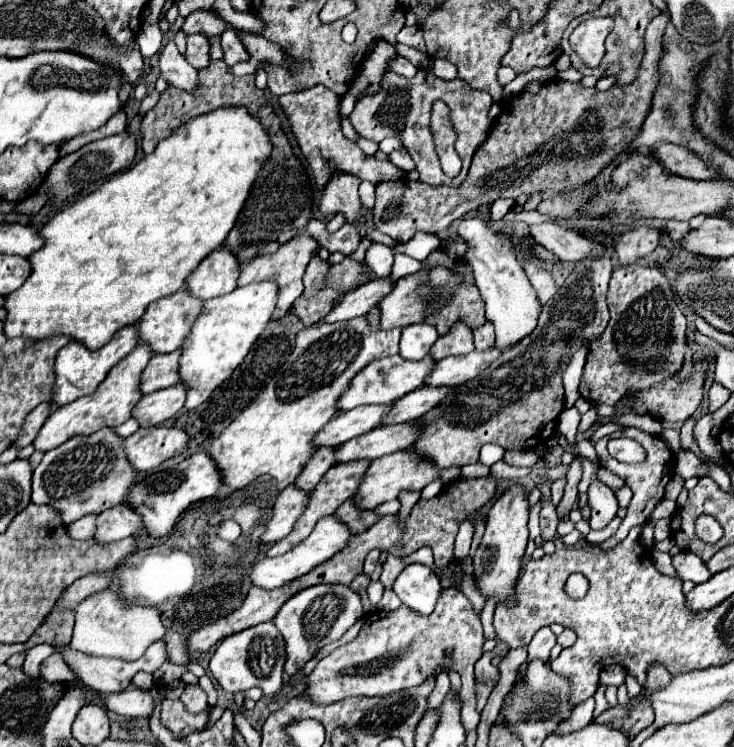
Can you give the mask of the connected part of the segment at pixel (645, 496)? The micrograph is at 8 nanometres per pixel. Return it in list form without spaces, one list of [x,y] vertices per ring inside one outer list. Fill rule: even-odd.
[[[626,427],[626,429],[620,431],[620,435],[622,435],[622,437],[632,437],[632,439],[636,439],[636,441],[646,449],[646,459],[644,459],[642,463],[620,463],[620,461],[616,461],[614,457],[610,457],[610,453],[606,451],[606,441],[612,439],[612,437],[618,437],[618,431],[612,433],[612,435],[608,435],[608,437],[602,437],[602,439],[594,445],[594,447],[596,447],[596,453],[598,453],[598,459],[600,459],[600,465],[606,467],[606,469],[610,469],[610,471],[616,473],[618,477],[622,477],[622,479],[626,481],[626,485],[634,491],[634,497],[632,497],[632,501],[630,501],[630,505],[628,505],[628,513],[626,513],[622,525],[618,527],[618,531],[616,531],[608,541],[602,543],[604,547],[614,547],[614,545],[618,545],[618,543],[628,535],[628,531],[630,531],[634,525],[646,523],[650,511],[654,509],[654,505],[656,505],[656,503],[662,499],[662,495],[664,495],[664,487],[666,487],[666,483],[668,483],[668,473],[672,471],[672,461],[674,461],[672,451],[666,447],[666,443],[662,441],[662,437],[658,437],[658,435],[650,435],[650,433],[640,431],[640,429],[636,429],[636,427]]]

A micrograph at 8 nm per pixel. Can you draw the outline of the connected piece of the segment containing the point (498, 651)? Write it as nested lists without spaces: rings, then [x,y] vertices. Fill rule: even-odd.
[[[498,641],[498,645],[492,651],[484,653],[476,661],[476,679],[480,683],[492,681],[496,685],[498,683],[498,661],[504,659],[504,655],[508,655],[508,651],[510,651],[510,647],[506,643],[502,643],[502,641]]]

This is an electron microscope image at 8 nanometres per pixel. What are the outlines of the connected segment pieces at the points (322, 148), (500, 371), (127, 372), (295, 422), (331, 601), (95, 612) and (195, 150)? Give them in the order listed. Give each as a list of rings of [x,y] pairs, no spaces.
[[[316,85],[312,89],[304,89],[300,93],[290,93],[290,95],[282,95],[278,97],[280,105],[284,107],[284,111],[290,117],[290,125],[292,131],[298,139],[298,145],[302,149],[302,155],[306,155],[316,185],[320,189],[324,189],[326,181],[332,175],[332,169],[338,171],[346,171],[346,173],[354,173],[360,179],[368,179],[372,183],[382,183],[382,181],[390,181],[390,179],[398,179],[404,177],[406,173],[398,167],[394,167],[390,161],[378,161],[366,153],[360,151],[360,147],[346,139],[340,131],[340,119],[338,119],[338,105],[340,105],[340,97],[334,95],[330,89]]]
[[[608,247],[608,253],[596,261],[578,261],[558,293],[542,307],[538,325],[528,337],[508,347],[482,375],[462,383],[456,395],[418,419],[424,425],[414,445],[418,451],[426,447],[438,467],[464,467],[478,461],[480,447],[486,443],[522,451],[558,435],[554,429],[564,409],[562,373],[570,357],[578,349],[588,349],[608,325],[606,289],[612,275],[612,251]]]
[[[140,343],[126,359],[122,359],[122,363],[118,363],[110,371],[110,375],[100,383],[100,387],[92,395],[80,397],[74,403],[58,407],[48,417],[46,425],[40,429],[38,437],[34,439],[34,447],[40,451],[48,451],[48,449],[62,445],[64,441],[68,441],[74,435],[92,435],[92,433],[100,431],[102,427],[118,427],[124,421],[128,421],[132,417],[136,403],[142,399],[140,377],[150,359],[152,359],[152,349],[146,343]]]
[[[366,315],[348,321],[306,325],[294,343],[290,359],[280,367],[268,387],[236,417],[210,447],[210,457],[218,463],[226,487],[242,489],[262,475],[278,481],[278,489],[294,483],[304,465],[312,459],[318,431],[340,415],[338,399],[350,381],[372,361],[398,355],[402,329],[374,329]]]
[[[314,585],[290,597],[274,617],[274,625],[286,639],[286,673],[294,675],[316,651],[332,641],[338,641],[362,617],[360,597],[346,585]]]
[[[114,589],[98,591],[86,597],[76,607],[76,623],[70,647],[94,657],[118,657],[124,661],[140,659],[146,649],[164,637],[164,625],[160,619],[160,611],[154,607],[142,605],[126,605],[124,599]]]
[[[218,107],[210,113],[202,113],[190,121],[182,123],[170,137],[162,139],[156,145],[156,149],[150,155],[146,155],[144,159],[140,159],[134,167],[104,181],[96,191],[92,191],[84,199],[76,201],[72,207],[60,211],[42,227],[42,237],[46,239],[46,243],[44,243],[44,247],[34,251],[34,255],[28,257],[32,263],[32,275],[26,279],[26,283],[18,291],[14,291],[6,297],[6,311],[8,311],[8,319],[4,321],[6,337],[30,337],[30,339],[38,341],[38,339],[46,339],[50,335],[60,333],[60,335],[68,335],[68,337],[84,343],[90,349],[104,347],[118,329],[140,321],[140,317],[144,315],[144,311],[150,303],[154,303],[162,297],[170,297],[180,289],[186,289],[186,279],[190,277],[190,273],[200,265],[200,261],[210,251],[218,249],[224,243],[224,239],[228,237],[230,227],[234,227],[238,213],[242,211],[242,207],[250,195],[252,185],[256,183],[258,175],[262,173],[262,167],[266,165],[266,161],[270,159],[270,153],[272,153],[270,135],[262,127],[260,119],[254,117],[246,107]]]

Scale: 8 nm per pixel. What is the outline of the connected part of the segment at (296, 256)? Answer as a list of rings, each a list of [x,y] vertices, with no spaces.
[[[300,231],[296,237],[282,243],[276,253],[256,257],[250,263],[244,263],[238,285],[248,285],[248,283],[254,283],[254,281],[266,281],[266,279],[276,281],[278,287],[280,287],[280,293],[278,293],[278,305],[276,305],[276,311],[274,311],[274,319],[280,319],[280,317],[286,315],[286,311],[292,307],[292,303],[302,295],[302,291],[304,291],[304,285],[302,285],[304,271],[306,271],[310,259],[318,253],[318,249],[320,249],[318,241],[314,237],[310,237],[306,231]]]

